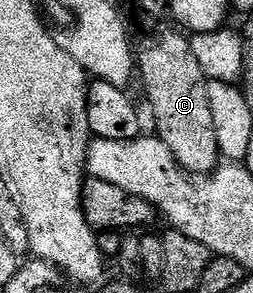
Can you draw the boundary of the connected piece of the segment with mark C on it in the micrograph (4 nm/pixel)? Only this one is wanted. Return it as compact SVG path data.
M165 31L155 36L150 47L142 51L140 48L135 63L139 68L139 79L149 86L149 107L157 122L156 138L171 149L181 168L200 177L216 171L219 166L217 134L205 74L199 69L199 61L195 61L195 53L191 53L189 39L177 31Z

